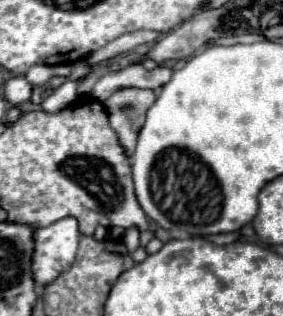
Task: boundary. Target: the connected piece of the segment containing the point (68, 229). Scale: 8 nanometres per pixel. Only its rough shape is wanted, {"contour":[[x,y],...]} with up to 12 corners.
{"contour":[[73,218],[33,232],[31,276],[49,286],[73,266]]}

